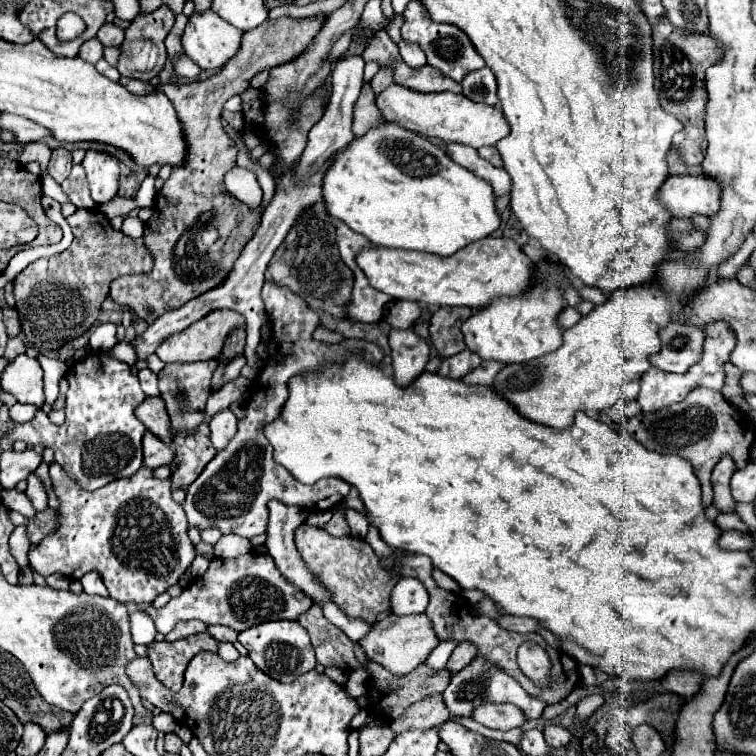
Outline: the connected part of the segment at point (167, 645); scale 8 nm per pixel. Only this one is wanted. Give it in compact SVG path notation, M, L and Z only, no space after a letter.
M193 634L175 642L153 642L149 644L147 658L153 664L155 676L173 692L177 692L183 686L183 672L189 664L189 660L203 650L217 652L219 642L213 640L211 634Z

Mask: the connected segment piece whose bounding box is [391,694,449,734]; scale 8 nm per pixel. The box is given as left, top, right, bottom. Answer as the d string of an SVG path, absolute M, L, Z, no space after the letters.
M435 694L431 698L419 700L411 706L409 714L405 714L405 718L391 722L391 728L395 734L401 734L407 728L429 728L429 726L437 726L439 722L443 722L443 718L449 718L449 712L443 704L443 696Z

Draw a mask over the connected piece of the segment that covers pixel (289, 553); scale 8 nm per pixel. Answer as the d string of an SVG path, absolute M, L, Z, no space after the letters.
M269 502L269 526L267 526L267 552L269 556L275 560L277 564L277 570L293 584L297 586L303 594L307 594L311 600L315 602L331 602L333 600L333 594L329 594L329 588L323 586L323 582L319 582L317 576L313 576L313 572L305 566L305 562L301 560L301 554L299 550L295 548L295 542L293 542L293 532L297 526L301 526L305 522L305 516L303 516L303 508L301 506L285 506L283 502Z

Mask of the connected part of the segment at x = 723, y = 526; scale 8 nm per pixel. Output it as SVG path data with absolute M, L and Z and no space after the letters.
M719 514L715 520L719 530L745 530L745 522L737 514Z

